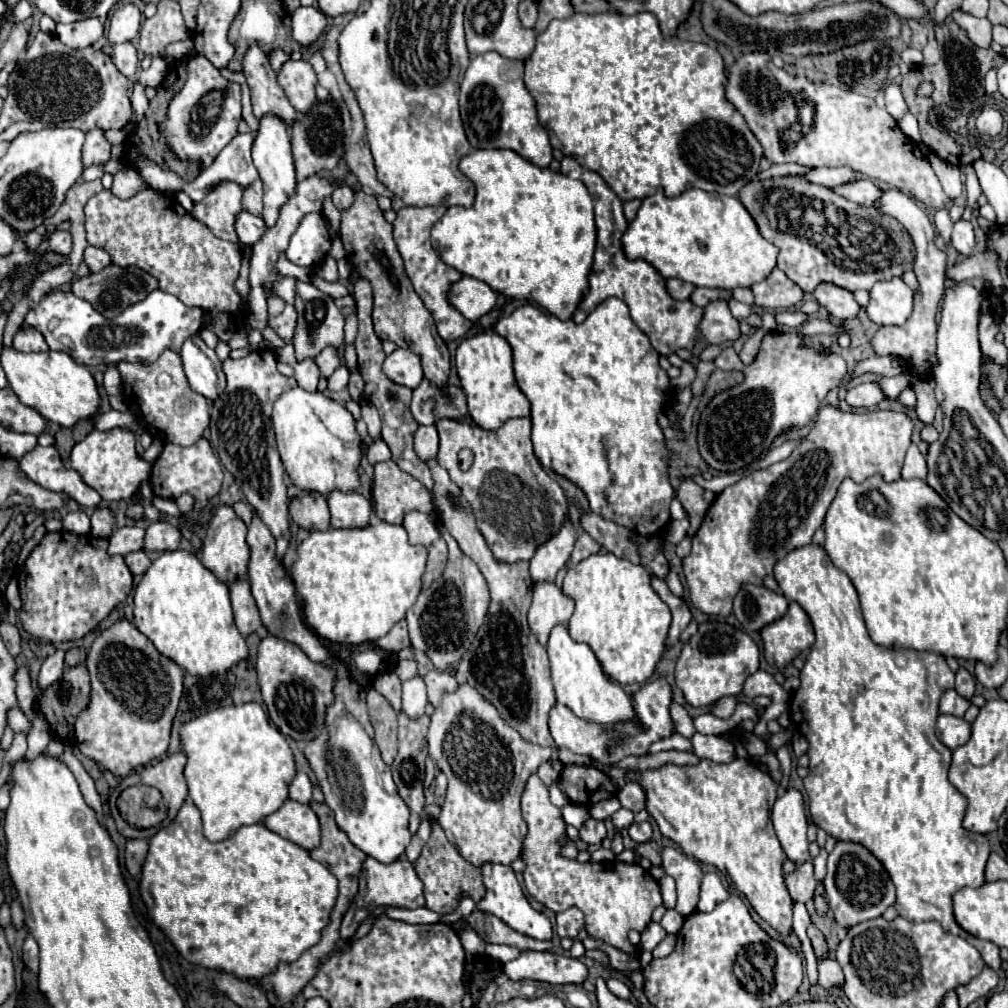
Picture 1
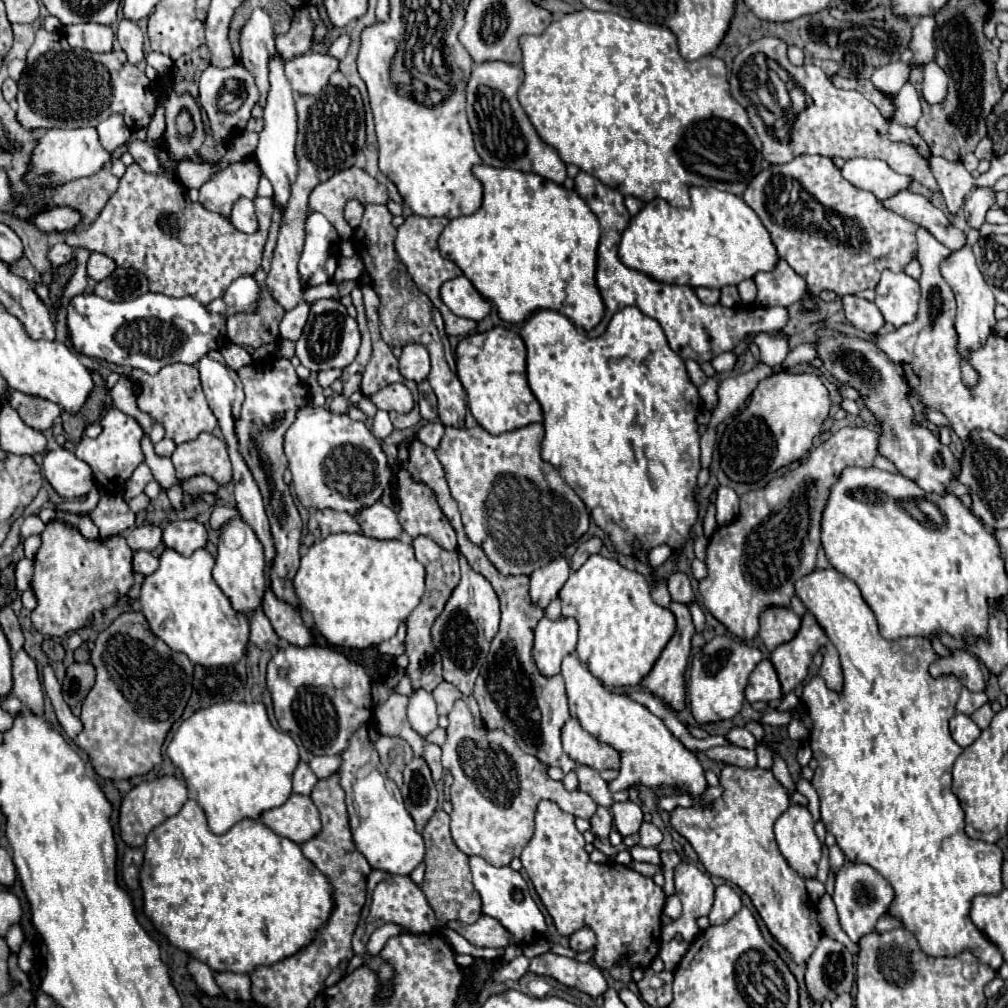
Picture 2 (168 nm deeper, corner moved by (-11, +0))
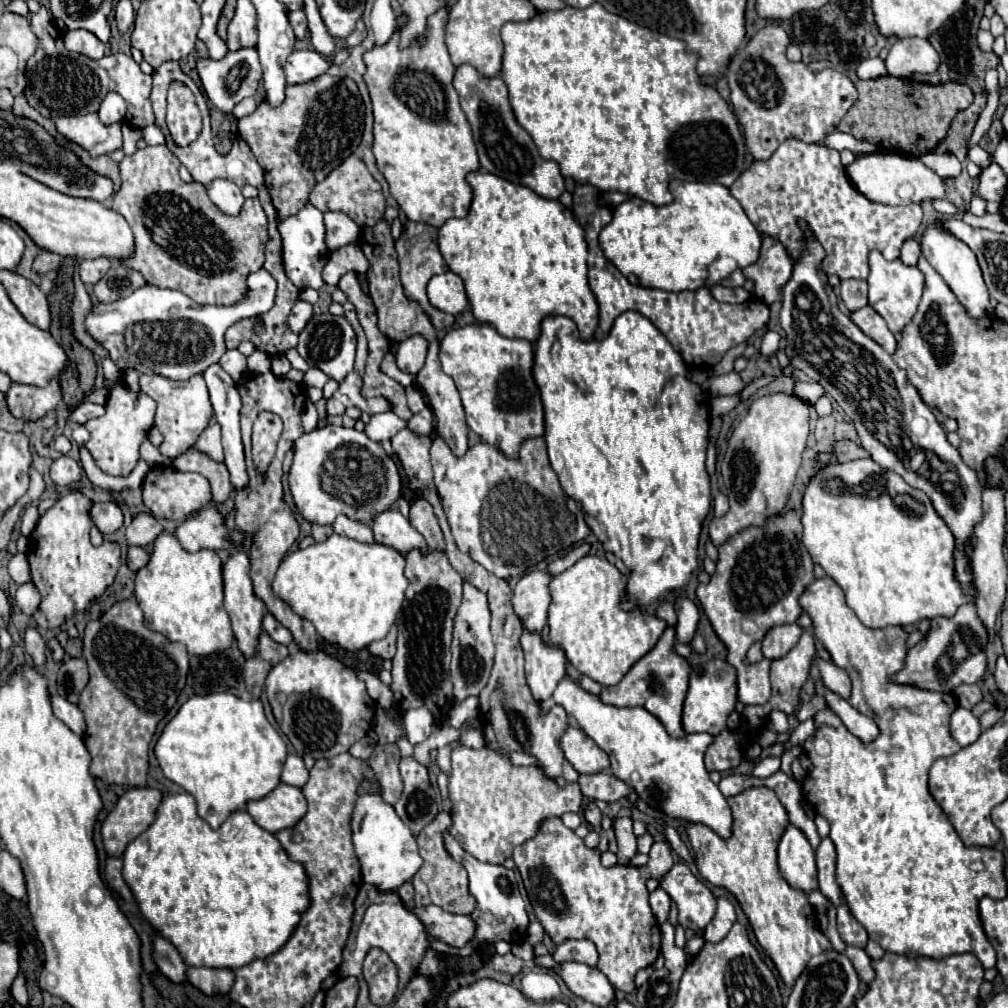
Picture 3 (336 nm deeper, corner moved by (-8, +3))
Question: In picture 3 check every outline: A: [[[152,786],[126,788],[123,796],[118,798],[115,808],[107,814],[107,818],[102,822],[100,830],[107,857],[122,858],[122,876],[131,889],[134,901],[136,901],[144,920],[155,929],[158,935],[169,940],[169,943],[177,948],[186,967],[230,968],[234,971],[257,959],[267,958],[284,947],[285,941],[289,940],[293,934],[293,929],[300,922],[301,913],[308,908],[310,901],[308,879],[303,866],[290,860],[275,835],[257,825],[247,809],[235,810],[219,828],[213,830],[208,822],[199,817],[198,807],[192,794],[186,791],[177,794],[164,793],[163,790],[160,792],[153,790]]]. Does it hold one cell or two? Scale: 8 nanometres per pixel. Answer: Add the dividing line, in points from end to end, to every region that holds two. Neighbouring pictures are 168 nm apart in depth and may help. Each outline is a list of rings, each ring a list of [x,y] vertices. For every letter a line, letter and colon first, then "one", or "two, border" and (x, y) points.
A: two, border (163, 792), (154, 810), (154, 816), (150, 824), (125, 846), (121, 856)

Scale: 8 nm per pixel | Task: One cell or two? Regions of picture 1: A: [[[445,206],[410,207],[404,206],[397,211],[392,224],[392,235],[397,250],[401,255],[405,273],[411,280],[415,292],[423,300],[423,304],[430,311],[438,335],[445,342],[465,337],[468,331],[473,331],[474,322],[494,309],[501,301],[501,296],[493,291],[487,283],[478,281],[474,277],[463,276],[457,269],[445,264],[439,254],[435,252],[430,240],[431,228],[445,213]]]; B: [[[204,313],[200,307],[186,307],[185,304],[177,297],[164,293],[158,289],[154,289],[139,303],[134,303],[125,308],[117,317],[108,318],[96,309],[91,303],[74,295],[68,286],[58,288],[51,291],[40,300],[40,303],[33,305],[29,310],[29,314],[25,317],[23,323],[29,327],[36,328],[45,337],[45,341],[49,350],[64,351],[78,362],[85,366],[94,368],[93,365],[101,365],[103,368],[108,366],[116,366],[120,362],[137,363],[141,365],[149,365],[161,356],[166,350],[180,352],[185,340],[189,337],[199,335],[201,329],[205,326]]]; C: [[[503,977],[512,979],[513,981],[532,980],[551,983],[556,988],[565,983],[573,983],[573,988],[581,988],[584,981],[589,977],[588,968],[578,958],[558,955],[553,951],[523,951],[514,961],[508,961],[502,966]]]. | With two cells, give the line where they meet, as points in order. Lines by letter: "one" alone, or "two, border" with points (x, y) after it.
A: two, border (464, 276), (458, 278), (450, 286), (446, 292), (446, 300), (473, 322)
B: one
C: one

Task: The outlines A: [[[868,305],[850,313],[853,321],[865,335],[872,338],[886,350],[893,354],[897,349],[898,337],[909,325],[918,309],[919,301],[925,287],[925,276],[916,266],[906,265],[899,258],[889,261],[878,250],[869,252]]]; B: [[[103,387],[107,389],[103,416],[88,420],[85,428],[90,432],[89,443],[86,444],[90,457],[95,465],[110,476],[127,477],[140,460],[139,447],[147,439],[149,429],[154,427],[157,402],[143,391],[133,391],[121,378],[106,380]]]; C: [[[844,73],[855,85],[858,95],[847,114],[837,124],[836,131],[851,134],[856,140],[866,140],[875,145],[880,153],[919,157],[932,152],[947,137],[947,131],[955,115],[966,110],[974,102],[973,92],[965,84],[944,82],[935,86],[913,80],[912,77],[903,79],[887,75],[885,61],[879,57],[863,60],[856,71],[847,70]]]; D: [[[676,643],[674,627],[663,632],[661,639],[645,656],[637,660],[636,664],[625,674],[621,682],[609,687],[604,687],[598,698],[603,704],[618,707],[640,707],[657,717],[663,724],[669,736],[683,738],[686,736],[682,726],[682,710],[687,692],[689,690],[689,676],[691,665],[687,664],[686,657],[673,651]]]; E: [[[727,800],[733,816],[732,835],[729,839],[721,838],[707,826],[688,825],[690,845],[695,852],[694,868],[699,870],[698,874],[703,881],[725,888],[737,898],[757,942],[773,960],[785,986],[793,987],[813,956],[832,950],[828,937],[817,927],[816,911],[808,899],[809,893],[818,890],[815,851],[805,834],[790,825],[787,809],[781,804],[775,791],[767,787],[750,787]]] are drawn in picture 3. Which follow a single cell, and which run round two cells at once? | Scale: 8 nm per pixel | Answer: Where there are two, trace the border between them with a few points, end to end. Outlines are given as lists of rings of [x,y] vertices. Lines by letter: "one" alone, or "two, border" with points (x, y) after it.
A: two, border (868, 305), (882, 318), (888, 328), (898, 336)
B: one
C: two, border (856, 71), (856, 74), (862, 79), (872, 79), (886, 75)
D: one
E: two, border (789, 824), (777, 845), (779, 873), (793, 887), (807, 894)

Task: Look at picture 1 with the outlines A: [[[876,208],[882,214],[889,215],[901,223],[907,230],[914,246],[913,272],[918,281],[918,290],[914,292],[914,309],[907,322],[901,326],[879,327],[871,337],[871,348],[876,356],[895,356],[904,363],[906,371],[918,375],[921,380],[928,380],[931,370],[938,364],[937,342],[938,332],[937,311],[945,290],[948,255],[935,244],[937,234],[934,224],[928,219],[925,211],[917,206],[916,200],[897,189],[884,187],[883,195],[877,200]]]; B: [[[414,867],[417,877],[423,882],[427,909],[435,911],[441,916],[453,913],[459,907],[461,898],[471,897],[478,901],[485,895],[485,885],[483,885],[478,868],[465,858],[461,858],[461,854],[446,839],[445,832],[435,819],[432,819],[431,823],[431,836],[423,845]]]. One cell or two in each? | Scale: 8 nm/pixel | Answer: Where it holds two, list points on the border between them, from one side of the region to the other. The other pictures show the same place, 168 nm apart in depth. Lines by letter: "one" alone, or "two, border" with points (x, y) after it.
A: one
B: one

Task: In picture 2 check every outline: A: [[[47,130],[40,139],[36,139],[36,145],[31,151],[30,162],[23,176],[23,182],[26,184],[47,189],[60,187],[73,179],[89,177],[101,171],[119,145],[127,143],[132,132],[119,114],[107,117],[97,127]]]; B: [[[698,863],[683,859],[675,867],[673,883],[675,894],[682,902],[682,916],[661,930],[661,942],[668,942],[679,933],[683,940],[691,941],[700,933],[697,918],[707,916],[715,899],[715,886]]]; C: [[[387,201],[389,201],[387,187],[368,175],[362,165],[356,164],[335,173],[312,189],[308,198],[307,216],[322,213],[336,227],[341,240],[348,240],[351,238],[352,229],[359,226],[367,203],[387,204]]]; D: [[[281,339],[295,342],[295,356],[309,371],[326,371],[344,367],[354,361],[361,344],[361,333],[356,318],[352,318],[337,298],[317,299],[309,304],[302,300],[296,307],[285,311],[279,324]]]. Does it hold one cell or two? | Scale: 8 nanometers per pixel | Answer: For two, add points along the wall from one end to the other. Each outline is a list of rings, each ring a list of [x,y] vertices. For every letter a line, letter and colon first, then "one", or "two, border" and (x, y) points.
A: two, border (95, 127), (99, 144), (110, 154)
B: one
C: two, border (364, 206), (355, 198), (350, 198), (345, 203), (343, 217), (352, 228)
D: two, border (310, 304), (301, 335), (295, 342)

